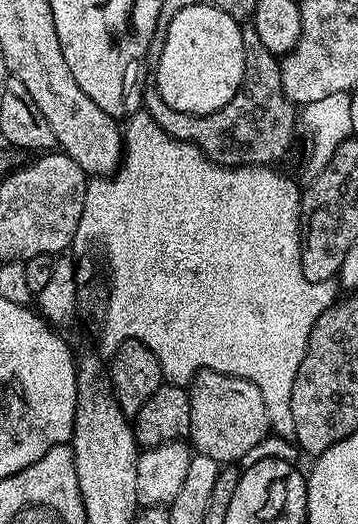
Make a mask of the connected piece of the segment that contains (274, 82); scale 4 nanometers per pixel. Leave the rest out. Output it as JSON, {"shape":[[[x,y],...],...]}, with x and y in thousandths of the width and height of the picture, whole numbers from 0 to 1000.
{"shape":[[[698,44],[676,50],[682,74],[682,147],[673,151],[670,170],[628,204],[575,223],[539,223],[528,216],[489,210],[489,246],[500,246],[494,267],[522,269],[545,277],[587,307],[609,315],[740,315],[765,317],[813,284],[824,269],[824,231],[830,239],[830,202],[810,193],[785,166],[782,118],[771,103],[757,101],[718,74],[718,59]]]}

